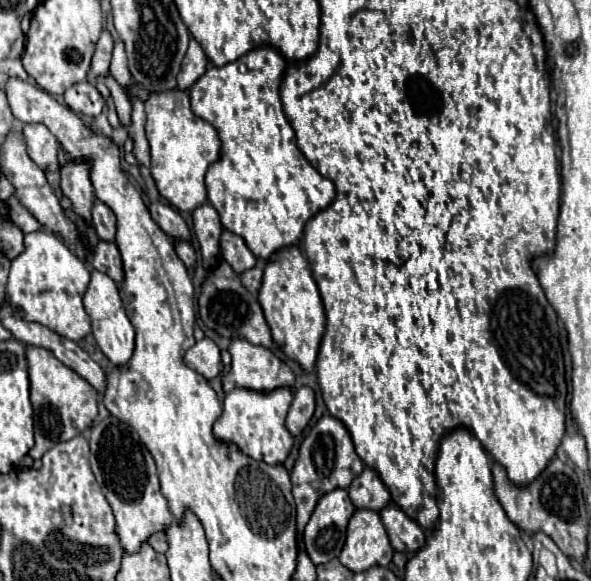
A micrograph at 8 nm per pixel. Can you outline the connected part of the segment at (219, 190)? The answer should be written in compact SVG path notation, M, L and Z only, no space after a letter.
M263 45L241 55L223 67L209 65L207 71L189 87L191 111L211 123L221 141L221 157L205 173L209 203L217 209L225 229L241 235L247 247L263 261L283 245L299 243L305 223L335 199L335 185L319 175L303 157L295 143L295 131L289 125L279 99L279 85L287 61L275 47Z

